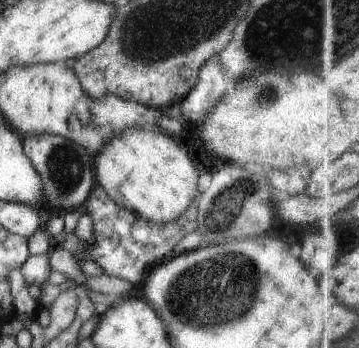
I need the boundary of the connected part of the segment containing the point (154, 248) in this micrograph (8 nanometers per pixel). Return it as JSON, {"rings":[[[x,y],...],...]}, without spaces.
{"rings":[[[96,182],[85,202],[87,213],[93,218],[95,245],[89,249],[87,246],[90,243],[82,243],[74,233],[68,233],[60,246],[70,251],[74,258],[93,260],[102,267],[106,276],[116,276],[136,285],[146,278],[146,272],[150,272],[166,256],[170,256],[174,246],[186,234],[197,228],[196,218],[198,218],[198,201],[201,194],[198,190],[190,206],[173,221],[164,224],[147,223],[146,219],[119,207]]]}

